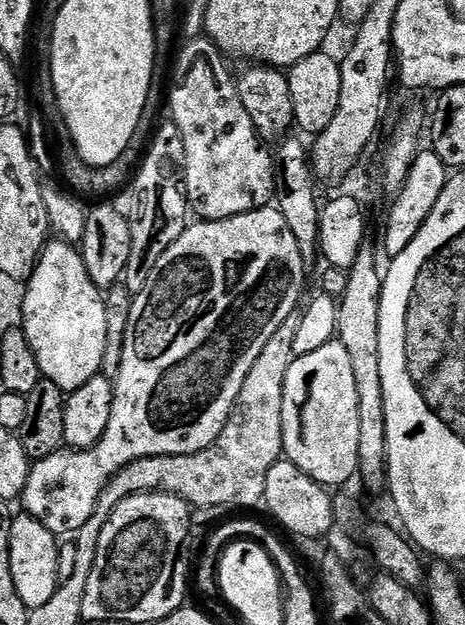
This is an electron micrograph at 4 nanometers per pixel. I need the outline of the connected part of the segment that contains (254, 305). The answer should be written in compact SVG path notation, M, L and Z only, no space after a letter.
M276 207L247 211L231 219L194 220L183 231L183 235L179 235L179 239L175 239L175 243L171 243L171 247L163 251L163 256L160 257L159 263L155 263L155 271L151 271L143 291L133 297L131 319L127 323L123 343L123 355L119 363L119 371L113 381L111 423L107 423L107 431L103 431L103 439L99 439L99 443L95 443L90 449L62 447L41 461L33 461L23 494L24 512L28 516L39 519L39 523L43 523L43 527L47 527L47 531L51 531L54 535L62 535L61 533L76 535L79 527L83 527L83 523L91 519L91 511L95 511L95 503L105 484L123 467L127 467L133 461L155 455L191 455L214 445L219 439L219 431L223 431L234 405L237 404L237 396L247 379L250 367L255 363L255 359L259 359L259 351L267 347L267 339L271 339L271 335L279 331L283 319L287 319L287 315L298 312L297 304L300 303L301 292L305 289L305 273L307 273L307 267L303 263L299 243L295 243L295 235L291 235L291 227L287 227L287 219L283 219L283 215Z

